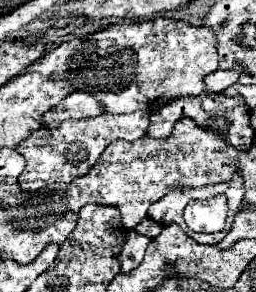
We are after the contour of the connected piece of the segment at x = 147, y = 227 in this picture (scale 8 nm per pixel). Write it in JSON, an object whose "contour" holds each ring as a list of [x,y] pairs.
{"contour":[[[146,217],[146,219],[142,219],[142,223],[138,223],[138,227],[134,231],[140,233],[140,235],[146,235],[150,239],[156,239],[160,235],[160,231],[162,231],[162,225],[158,225],[150,217]]]}

